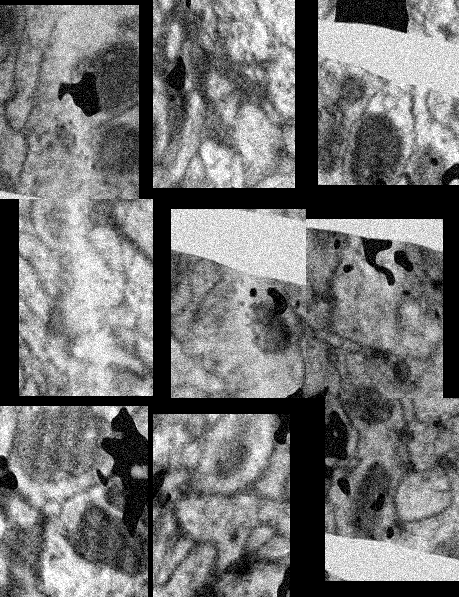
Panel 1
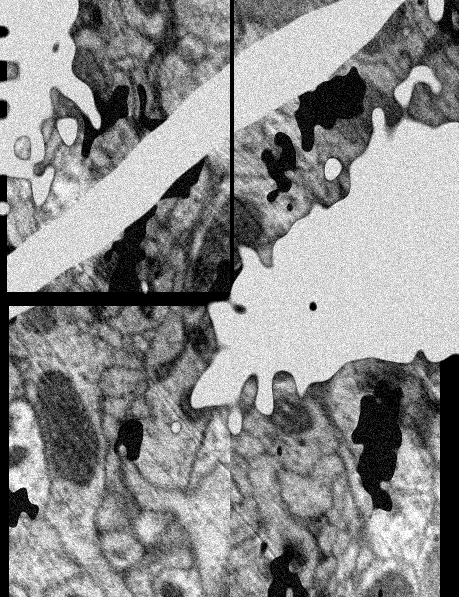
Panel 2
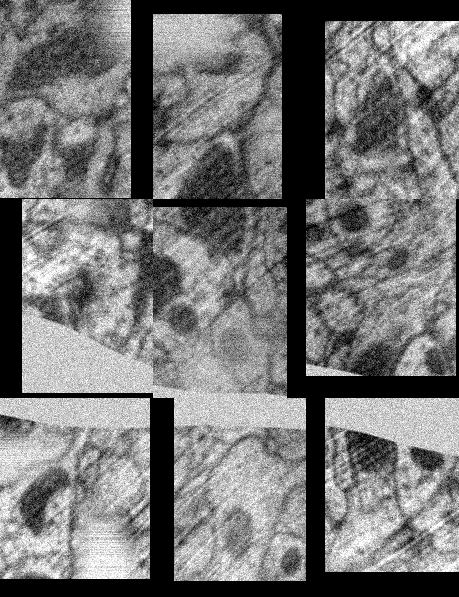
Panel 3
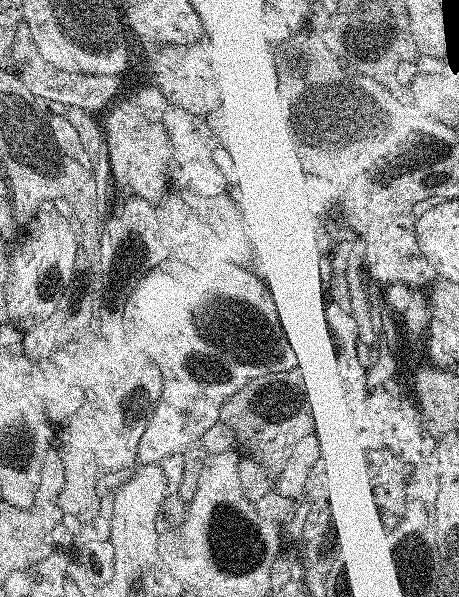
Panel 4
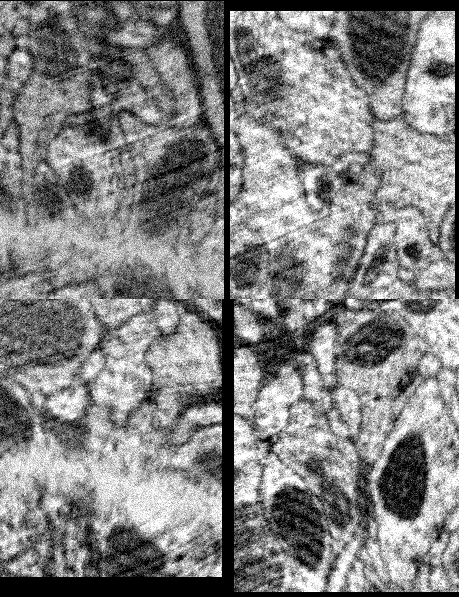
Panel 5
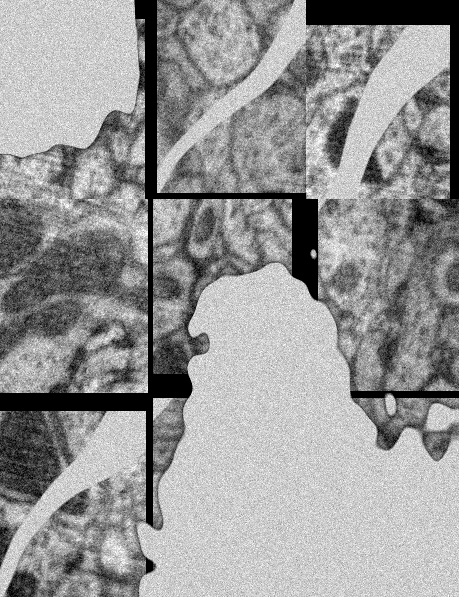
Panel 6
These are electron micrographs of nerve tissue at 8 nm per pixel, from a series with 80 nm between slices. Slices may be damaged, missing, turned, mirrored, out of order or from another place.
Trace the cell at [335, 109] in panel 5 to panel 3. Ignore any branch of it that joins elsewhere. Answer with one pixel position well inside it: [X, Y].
[239, 346]

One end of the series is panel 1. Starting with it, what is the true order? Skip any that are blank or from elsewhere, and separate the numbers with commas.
1, 5, 4, 2, 3, 6

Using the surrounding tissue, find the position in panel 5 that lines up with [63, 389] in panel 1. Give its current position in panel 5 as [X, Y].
[11, 170]

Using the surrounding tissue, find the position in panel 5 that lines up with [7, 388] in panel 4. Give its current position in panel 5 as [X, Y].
[101, 269]

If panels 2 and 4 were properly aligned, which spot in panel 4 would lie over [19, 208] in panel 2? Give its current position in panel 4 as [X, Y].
[0, 269]

